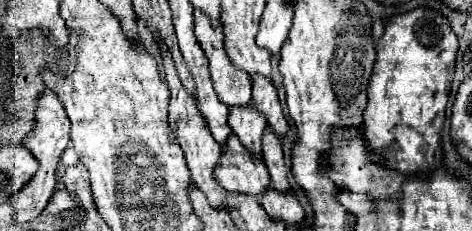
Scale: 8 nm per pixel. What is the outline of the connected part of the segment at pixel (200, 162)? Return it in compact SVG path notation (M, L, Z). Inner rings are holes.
M160 48L160 54L162 54L162 62L164 62L164 74L166 74L166 84L170 88L170 106L168 106L168 112L170 112L170 126L172 126L172 132L176 134L182 150L184 150L184 158L186 158L186 164L190 168L190 174L192 174L192 182L204 192L204 196L208 198L208 202L212 206L222 206L226 204L226 198L228 198L228 192L216 182L214 178L214 168L216 168L216 162L220 158L220 152L222 152L222 146L212 138L210 130L208 130L208 124L204 122L198 106L196 106L196 98L186 92L186 88L182 86L178 74L176 74L176 68L174 68L174 62L172 62L172 56L166 52L166 48Z

